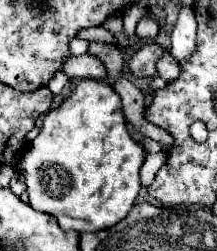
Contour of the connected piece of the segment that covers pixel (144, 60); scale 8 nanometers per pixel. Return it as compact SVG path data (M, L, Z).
M150 43L150 45L144 45L140 47L130 63L128 63L128 69L134 77L154 77L156 75L156 61L162 57L162 49L156 45L156 43Z

